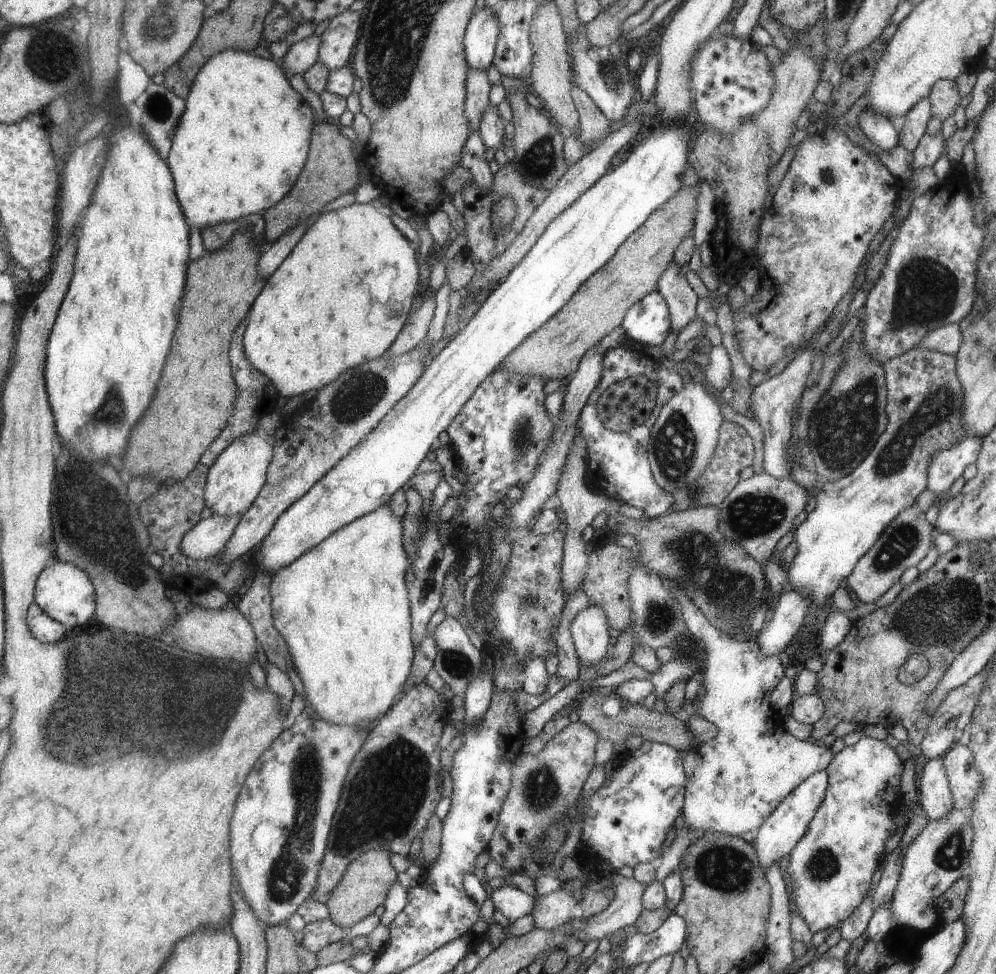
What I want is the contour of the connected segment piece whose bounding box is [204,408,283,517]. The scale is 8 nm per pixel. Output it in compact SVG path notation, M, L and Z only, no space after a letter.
M277 408L265 413L255 427L254 433L243 435L241 439L235 440L219 455L214 466L210 467L204 495L206 506L215 515L243 516L254 506L255 499L266 482L266 468L274 456L273 445L267 442L267 434L273 433L282 421L283 416Z

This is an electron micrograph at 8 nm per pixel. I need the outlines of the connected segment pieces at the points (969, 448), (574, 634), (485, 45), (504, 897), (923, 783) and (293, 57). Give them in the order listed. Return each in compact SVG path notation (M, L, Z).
M969 436L955 447L933 452L927 464L925 488L935 496L945 495L953 481L961 475L963 468L977 458L979 449L979 440L975 436Z
M590 602L575 614L570 633L578 660L584 665L598 662L613 641L605 613L597 603Z
M481 5L470 22L462 40L467 62L475 69L485 69L492 62L498 26L494 14Z
M512 885L488 890L488 893L494 908L497 908L510 922L520 916L530 914L535 906L536 900L532 896L515 890Z
M941 757L929 759L923 766L917 790L917 804L922 807L929 821L951 812L950 783Z
M311 34L294 42L279 60L279 64L293 74L303 74L313 63L317 62L320 36Z

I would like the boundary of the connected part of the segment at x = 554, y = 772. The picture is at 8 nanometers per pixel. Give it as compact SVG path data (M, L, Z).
M581 721L570 722L555 733L536 755L519 752L512 767L511 788L502 804L495 831L485 850L489 860L503 868L521 869L522 860L529 858L548 866L555 851L562 846L564 832L558 822L566 808L579 799L581 786L594 766L598 733Z

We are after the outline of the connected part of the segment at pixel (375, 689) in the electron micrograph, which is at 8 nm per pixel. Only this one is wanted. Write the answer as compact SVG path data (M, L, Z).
M383 503L374 511L361 515L358 519L338 528L312 549L305 551L293 563L274 572L270 577L270 607L273 612L274 627L286 640L294 668L304 686L304 701L312 718L323 719L326 723L336 725L365 725L369 730L371 724L375 724L398 698L398 692L402 691L402 684L409 678L414 656L414 646L409 638L411 632L409 632L409 600L405 590L405 568L407 568L407 556L401 548L401 522L397 516L393 516L387 503Z

